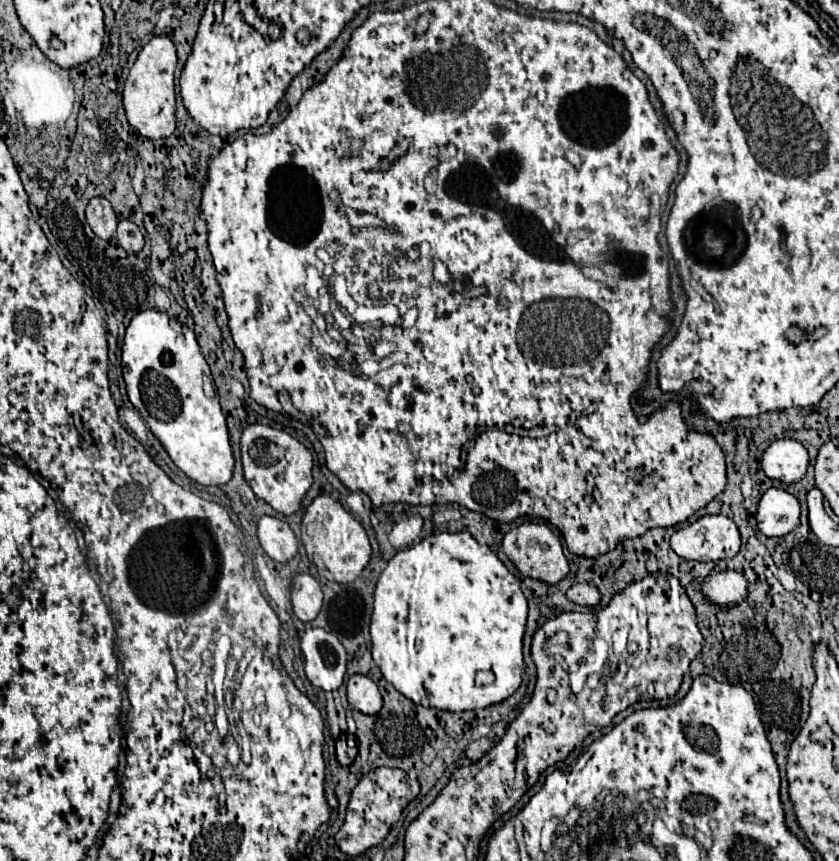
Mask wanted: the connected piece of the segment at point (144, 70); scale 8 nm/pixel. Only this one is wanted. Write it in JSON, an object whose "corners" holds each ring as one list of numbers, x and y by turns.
{"corners":[[153,37,139,53,135,65,129,71,123,89,123,105,127,121,147,139,169,137,175,131,175,83,173,73,177,65,175,45,169,37]]}

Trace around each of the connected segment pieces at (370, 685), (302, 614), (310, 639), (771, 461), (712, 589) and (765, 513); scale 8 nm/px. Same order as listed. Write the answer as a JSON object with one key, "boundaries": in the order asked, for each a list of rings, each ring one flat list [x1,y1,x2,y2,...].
{"boundaries":[[[353,675,347,681,349,705,365,715,375,715,383,707,383,699,377,683,367,675]],[[307,573,295,575,291,587,291,603,295,615,303,623,311,623,319,615,319,609,323,605,323,591,317,579]],[[307,629,301,637,301,653,305,657,305,675,313,687,335,691,343,685,347,653,335,635,323,629]],[[779,439,771,443,761,459,765,475,781,483,797,483,805,477,809,465,807,449,793,439]],[[715,571,701,579,701,593,707,601,719,609,735,607,749,593,749,583,741,571]],[[777,487,763,493,757,507,757,527,767,537,783,537,799,525,799,501]]]}

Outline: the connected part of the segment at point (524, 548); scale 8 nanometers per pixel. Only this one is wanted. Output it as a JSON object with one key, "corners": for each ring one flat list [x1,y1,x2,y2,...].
{"corners":[[523,523,523,525,507,531,503,537,503,551,515,563,515,567,519,569,521,575,550,585,558,583,570,572,569,563,563,555,561,541,543,523]]}

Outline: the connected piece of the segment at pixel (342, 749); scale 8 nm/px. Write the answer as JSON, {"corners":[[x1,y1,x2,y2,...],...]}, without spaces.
{"corners":[[341,733,335,740,335,751,341,765,351,765,357,757,357,743,351,733]]}

